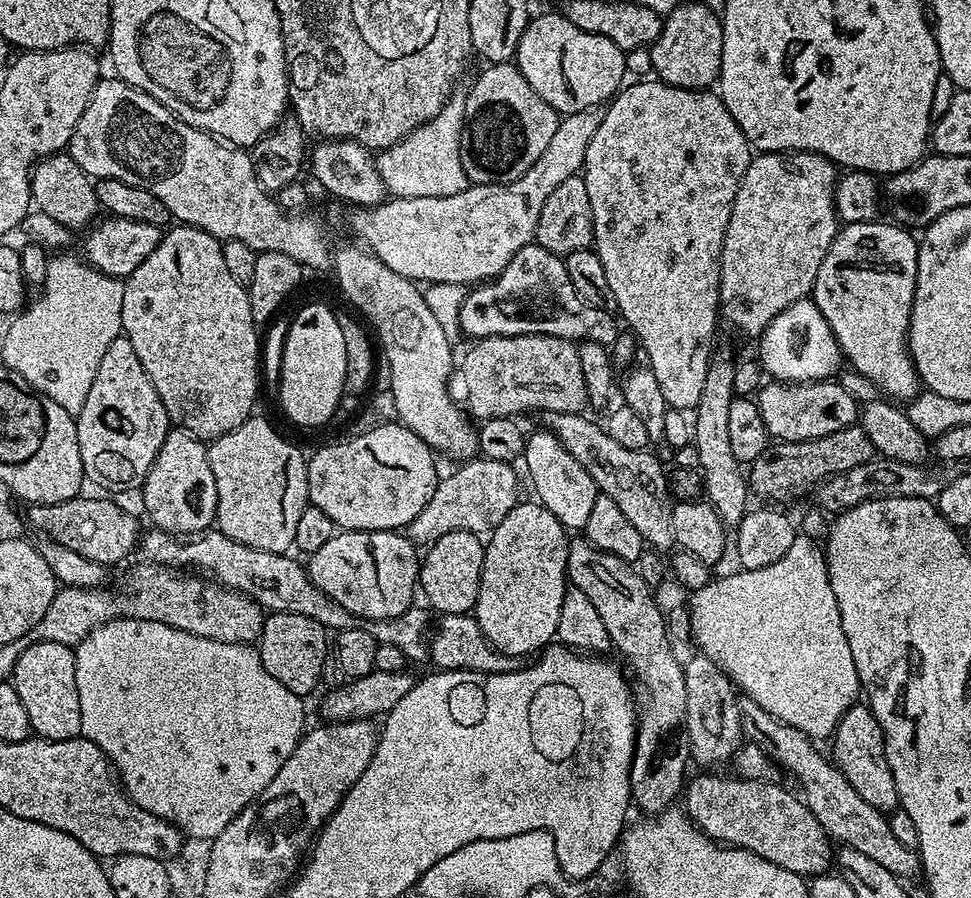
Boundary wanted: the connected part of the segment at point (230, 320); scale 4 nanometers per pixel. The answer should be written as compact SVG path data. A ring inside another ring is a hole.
M190 224L172 227L161 235L158 246L154 246L154 251L146 257L146 262L142 262L142 266L134 269L124 280L122 332L127 336L130 346L134 346L134 354L138 354L138 362L142 362L142 370L150 374L150 382L154 382L154 390L158 390L158 398L162 398L162 406L166 406L169 421L177 428L185 428L191 436L211 442L222 434L230 434L230 430L242 426L242 422L246 422L249 416L253 415L255 408L252 407L256 404L256 391L260 388L260 364L256 361L260 356L260 336L256 333L258 325L252 318L248 289L238 282L238 278L234 278L234 274L230 274L226 261L222 258L221 241Z

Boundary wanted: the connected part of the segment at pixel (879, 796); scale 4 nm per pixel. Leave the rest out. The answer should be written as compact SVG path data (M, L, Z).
M857 702L852 705L850 710L841 718L840 725L836 727L834 735L831 737L832 752L831 759L846 782L858 790L858 794L874 810L891 814L900 808L900 795L894 786L894 774L890 770L890 762L886 758L886 746L884 745L884 731L882 726L874 718L872 709L867 703Z

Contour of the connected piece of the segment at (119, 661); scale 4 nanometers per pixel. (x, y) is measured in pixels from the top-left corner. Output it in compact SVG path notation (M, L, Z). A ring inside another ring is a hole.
M111 620L100 624L81 642L75 645L76 681L78 682L78 698L82 702L82 726L80 735L85 740L94 742L106 754L128 797L142 810L170 822L185 837L192 840L211 842L216 839L226 826L239 814L246 805L254 802L266 786L270 786L274 774L282 770L286 758L294 754L301 736L306 731L304 724L305 701L298 694L286 690L274 674L262 666L259 651L252 644L231 644L230 642L214 642L214 638L198 638L198 634L186 634L186 630L178 630L174 626L166 626L162 622L149 620Z

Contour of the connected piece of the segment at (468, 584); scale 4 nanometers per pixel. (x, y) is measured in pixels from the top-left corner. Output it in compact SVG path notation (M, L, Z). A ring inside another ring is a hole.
M454 530L450 534L442 534L442 538L435 540L425 551L428 553L423 553L418 588L422 596L428 599L425 600L427 607L434 609L435 612L445 612L446 614L468 614L475 609L480 579L482 578L484 545L485 541L477 533Z

